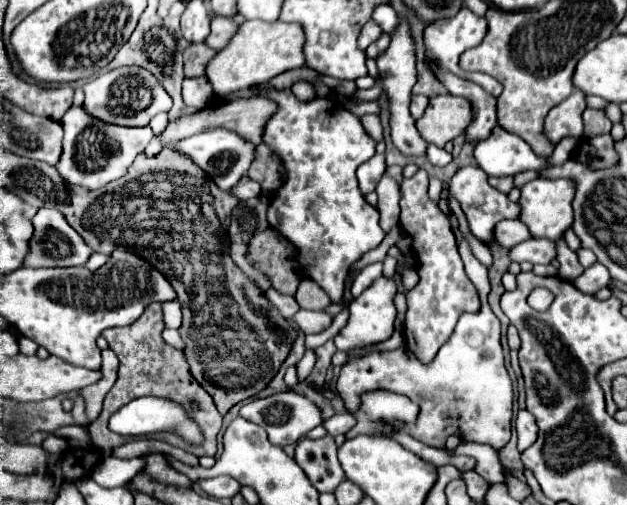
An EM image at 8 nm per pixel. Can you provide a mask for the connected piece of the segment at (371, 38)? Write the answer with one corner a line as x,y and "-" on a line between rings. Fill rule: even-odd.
372,21
366,23
364,29
362,29
362,33
360,33
360,39
358,39
360,49
366,49
370,43
374,43
376,39
380,39
380,33
382,33
382,29
376,23
372,23

